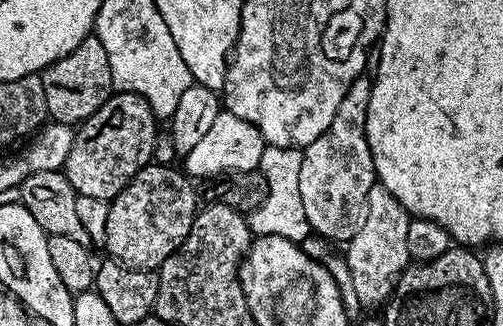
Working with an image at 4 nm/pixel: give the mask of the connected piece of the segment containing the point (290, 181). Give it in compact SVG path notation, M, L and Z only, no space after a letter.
M276 145L264 146L262 159L259 160L259 170L265 175L267 197L261 207L249 213L247 226L256 236L275 234L281 238L301 243L311 233L308 219L305 218L305 207L301 202L300 173L303 152L300 148L281 148Z

